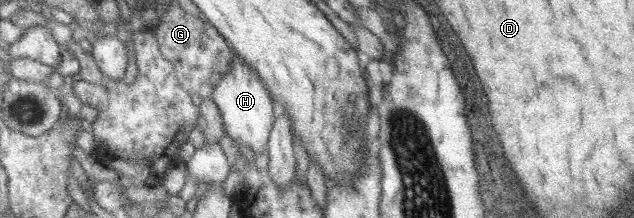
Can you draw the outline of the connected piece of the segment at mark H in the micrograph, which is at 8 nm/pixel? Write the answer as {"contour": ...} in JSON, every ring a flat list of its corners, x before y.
{"contour":[[237,53,231,72,218,85,213,98,222,112,225,133,237,143,247,145,255,155,269,151,269,139,277,120,278,109,261,77]]}

